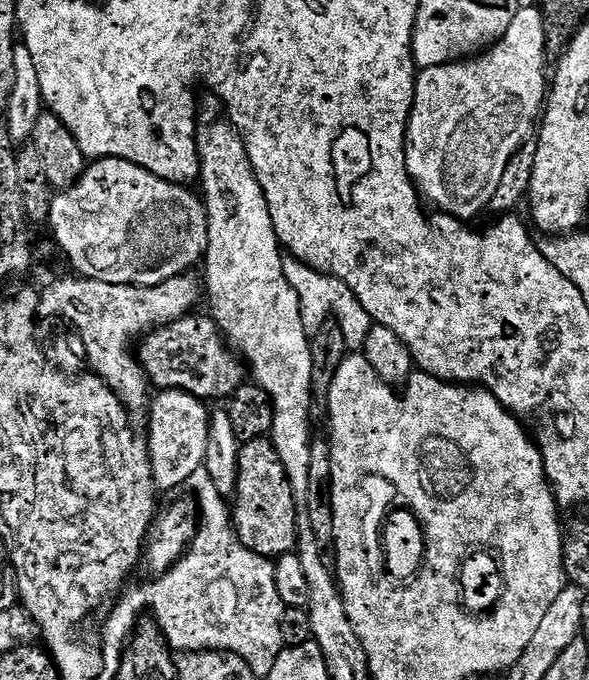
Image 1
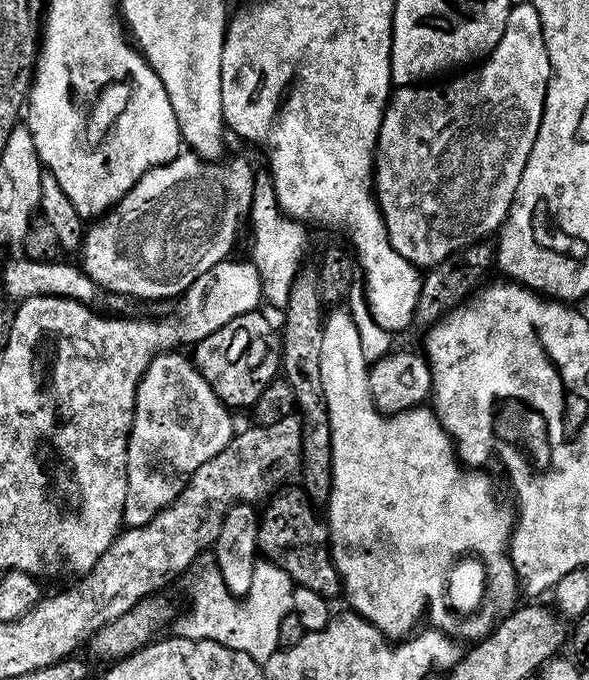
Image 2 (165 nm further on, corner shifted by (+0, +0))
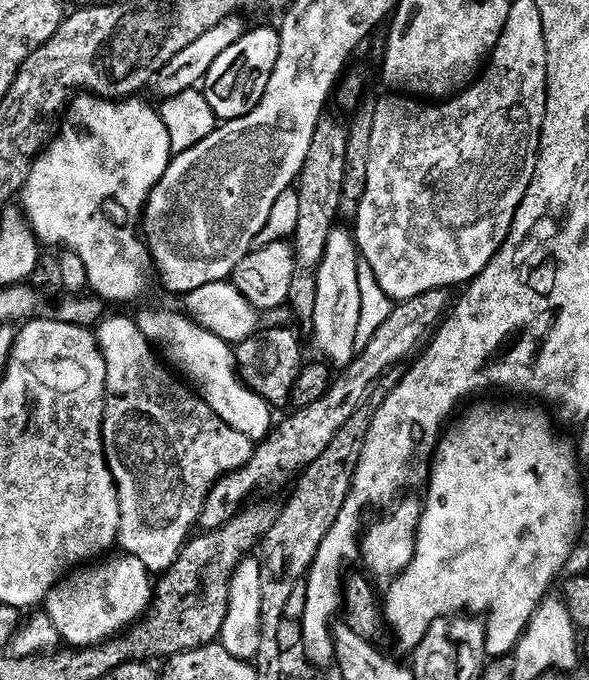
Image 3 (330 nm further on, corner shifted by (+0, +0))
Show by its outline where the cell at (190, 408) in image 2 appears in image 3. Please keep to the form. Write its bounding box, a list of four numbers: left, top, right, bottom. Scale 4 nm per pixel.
[98,316,254,574]

